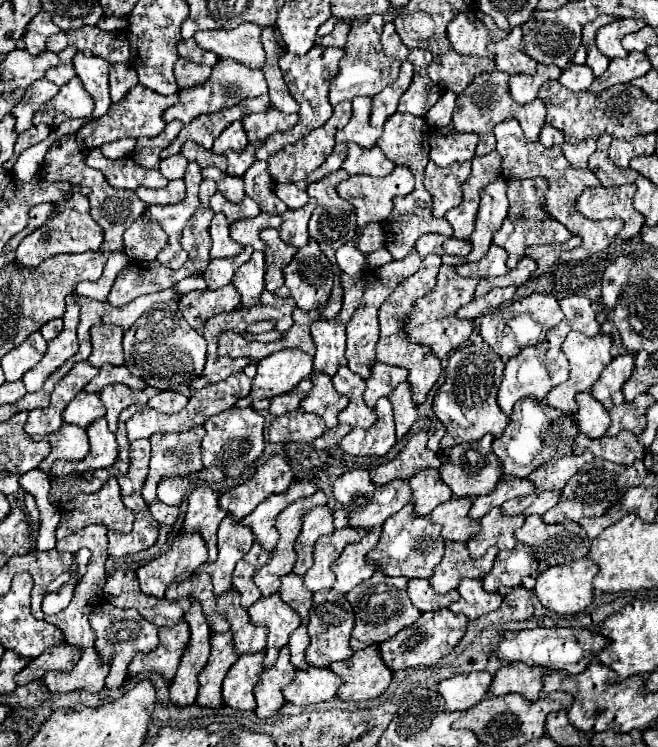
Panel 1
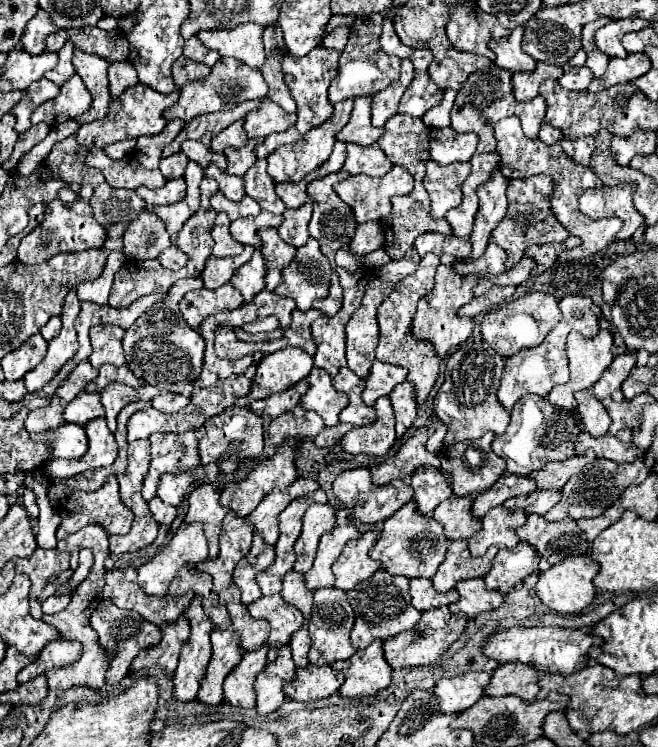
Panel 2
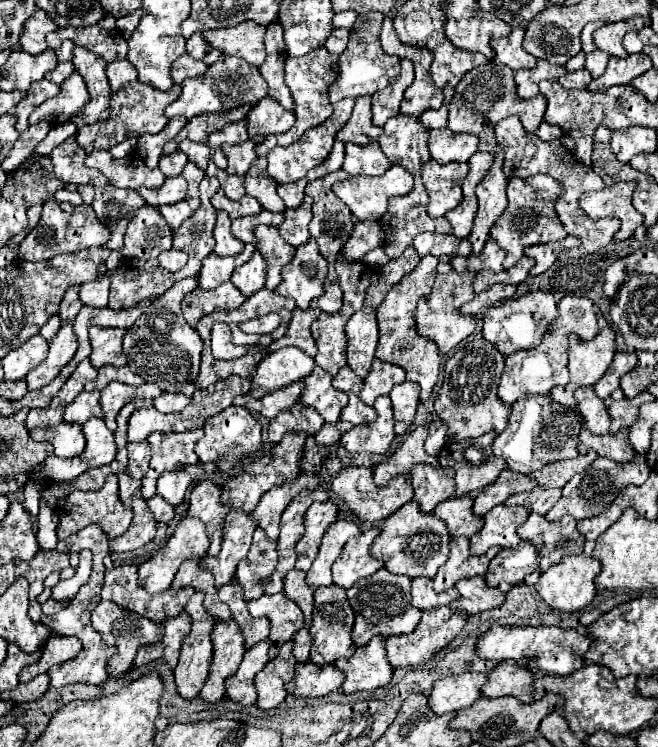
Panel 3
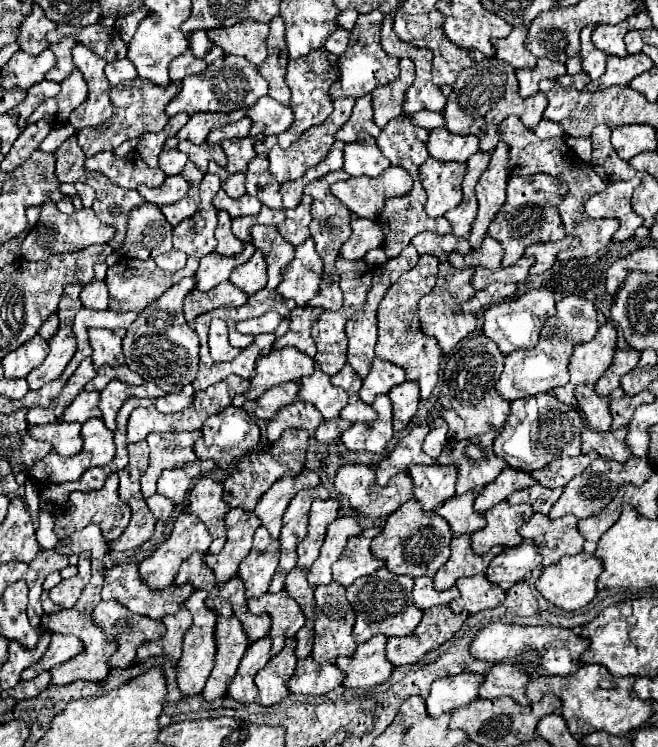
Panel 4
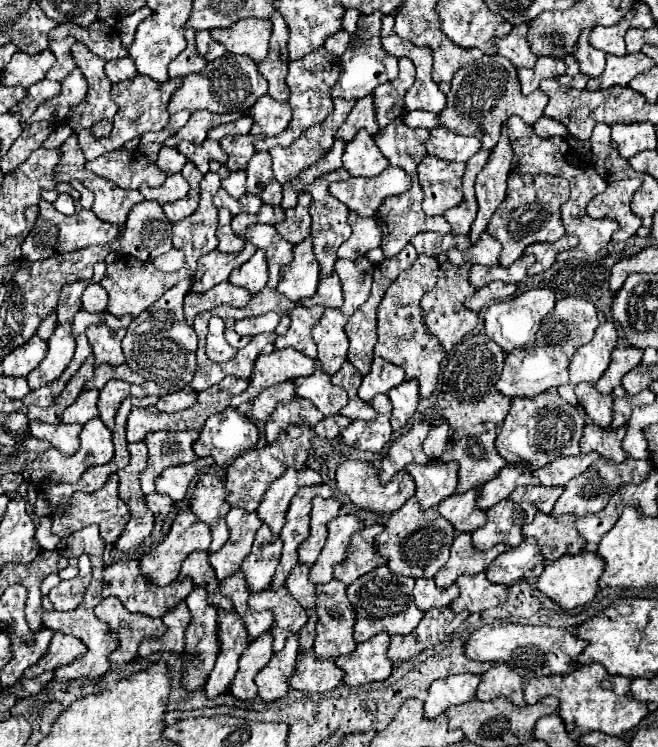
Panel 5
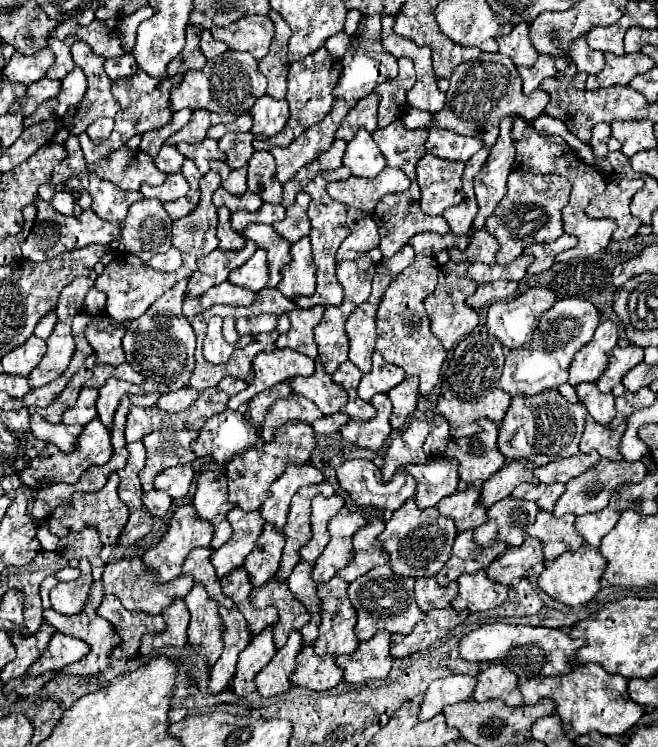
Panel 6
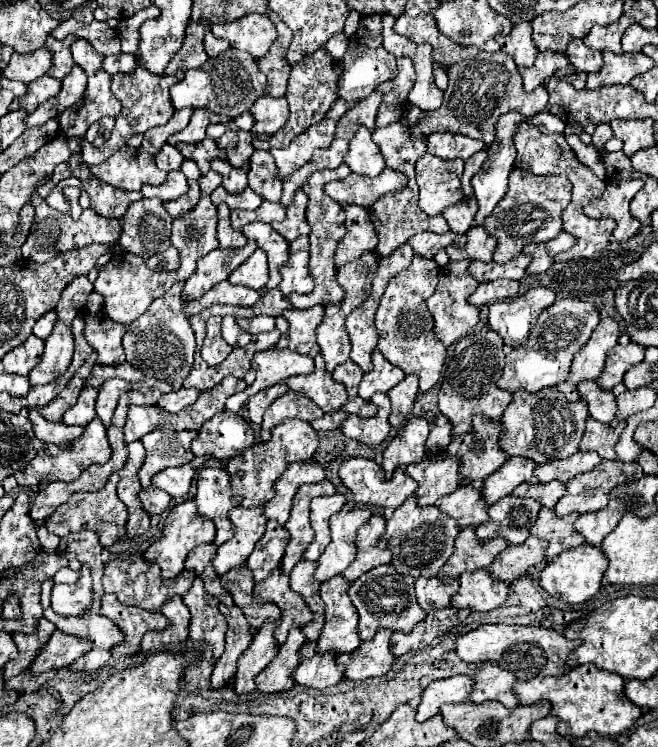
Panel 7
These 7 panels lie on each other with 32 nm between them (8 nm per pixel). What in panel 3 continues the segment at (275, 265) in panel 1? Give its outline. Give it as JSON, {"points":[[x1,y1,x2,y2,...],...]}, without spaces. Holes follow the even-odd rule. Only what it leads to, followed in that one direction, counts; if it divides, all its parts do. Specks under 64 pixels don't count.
{"points":[[258,226,254,230,258,244,256,248,260,250,260,254,264,256,266,264,268,264,268,276,266,276,266,288,274,290,280,280,282,280,282,268,292,260,294,256,294,246,290,246,288,242,284,242,278,234,276,228,272,226]]}

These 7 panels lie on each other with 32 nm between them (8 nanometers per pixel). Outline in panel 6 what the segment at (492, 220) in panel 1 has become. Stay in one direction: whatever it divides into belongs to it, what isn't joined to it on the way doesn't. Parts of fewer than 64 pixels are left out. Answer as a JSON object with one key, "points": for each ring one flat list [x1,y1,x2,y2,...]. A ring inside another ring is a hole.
{"points":[[510,115,502,118,499,126,498,142,489,150,488,159,474,178,474,190,478,200,478,216,474,220,472,230,484,228,488,216,492,216,494,208,500,204,506,192,506,178,513,169,515,160,515,148,509,133,512,122,518,116]]}

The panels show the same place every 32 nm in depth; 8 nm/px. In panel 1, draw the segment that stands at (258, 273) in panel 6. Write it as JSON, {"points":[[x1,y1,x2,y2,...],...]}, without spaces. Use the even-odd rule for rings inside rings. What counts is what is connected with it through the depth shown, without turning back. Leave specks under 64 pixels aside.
{"points":[[254,252,252,258,238,268,232,284,240,294,240,308,252,308,252,304,260,300,260,292,264,292,264,274,266,264,262,252]]}

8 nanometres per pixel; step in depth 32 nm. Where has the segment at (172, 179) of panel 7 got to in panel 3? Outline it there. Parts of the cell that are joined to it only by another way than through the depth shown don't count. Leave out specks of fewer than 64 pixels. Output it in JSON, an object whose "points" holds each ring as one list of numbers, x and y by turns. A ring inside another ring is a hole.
{"points":[[176,176,176,178,166,178,164,186,158,190,138,188,138,194,146,200,148,206,162,206,162,204,176,204,184,200,186,188,188,188,186,180,182,176]]}

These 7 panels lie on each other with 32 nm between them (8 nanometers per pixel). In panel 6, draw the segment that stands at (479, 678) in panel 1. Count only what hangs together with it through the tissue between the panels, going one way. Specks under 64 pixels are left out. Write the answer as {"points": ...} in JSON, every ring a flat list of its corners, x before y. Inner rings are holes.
{"points":[[456,674,442,680,434,680,426,690,420,720,434,718,444,710,444,706,470,700,474,688,476,688,476,676,470,674]]}

